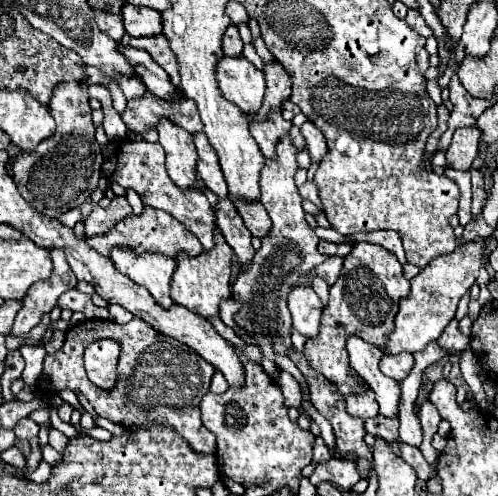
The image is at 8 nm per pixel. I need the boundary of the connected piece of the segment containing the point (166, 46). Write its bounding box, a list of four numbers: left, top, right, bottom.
[120,35,178,87]

